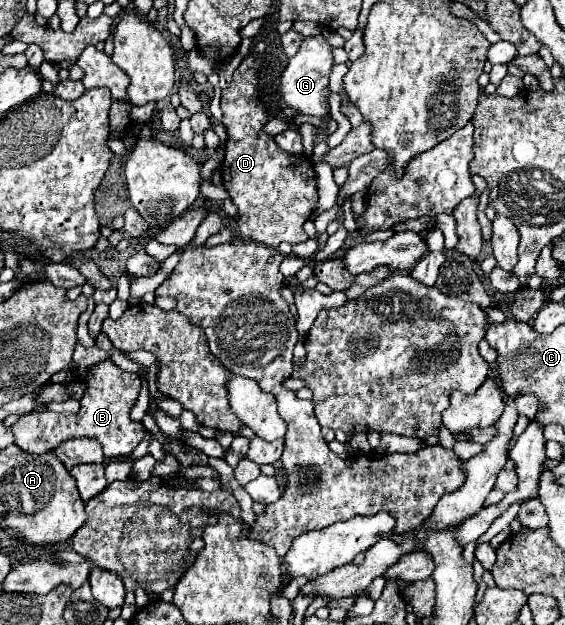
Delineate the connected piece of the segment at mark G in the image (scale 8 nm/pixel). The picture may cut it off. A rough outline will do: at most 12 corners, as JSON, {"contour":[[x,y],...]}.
{"contour":[[323,36],[305,38],[281,76],[283,102],[329,116],[335,64]]}

